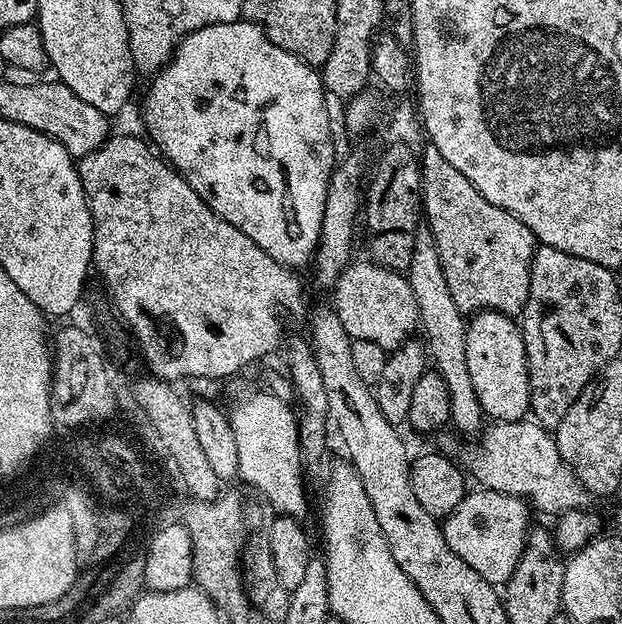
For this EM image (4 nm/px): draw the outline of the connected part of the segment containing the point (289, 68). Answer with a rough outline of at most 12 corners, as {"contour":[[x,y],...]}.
{"contour":[[242,18],[190,32],[146,135],[292,270],[337,163],[312,65]]}

